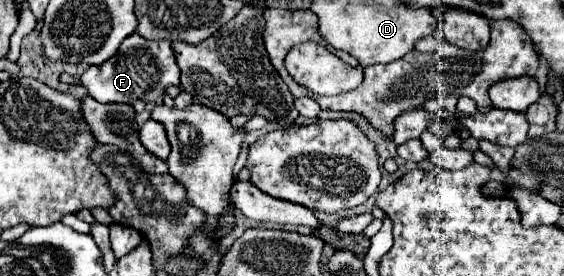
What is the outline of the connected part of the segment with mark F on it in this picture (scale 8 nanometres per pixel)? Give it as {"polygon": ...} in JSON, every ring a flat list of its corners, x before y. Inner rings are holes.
{"polygon":[[134,33,128,39,124,39,118,53,106,63,102,63,98,71,92,71,90,67,82,75,82,85,100,103,160,103,168,85,180,85,180,69,176,65,174,51,168,41,150,43,148,39]]}

